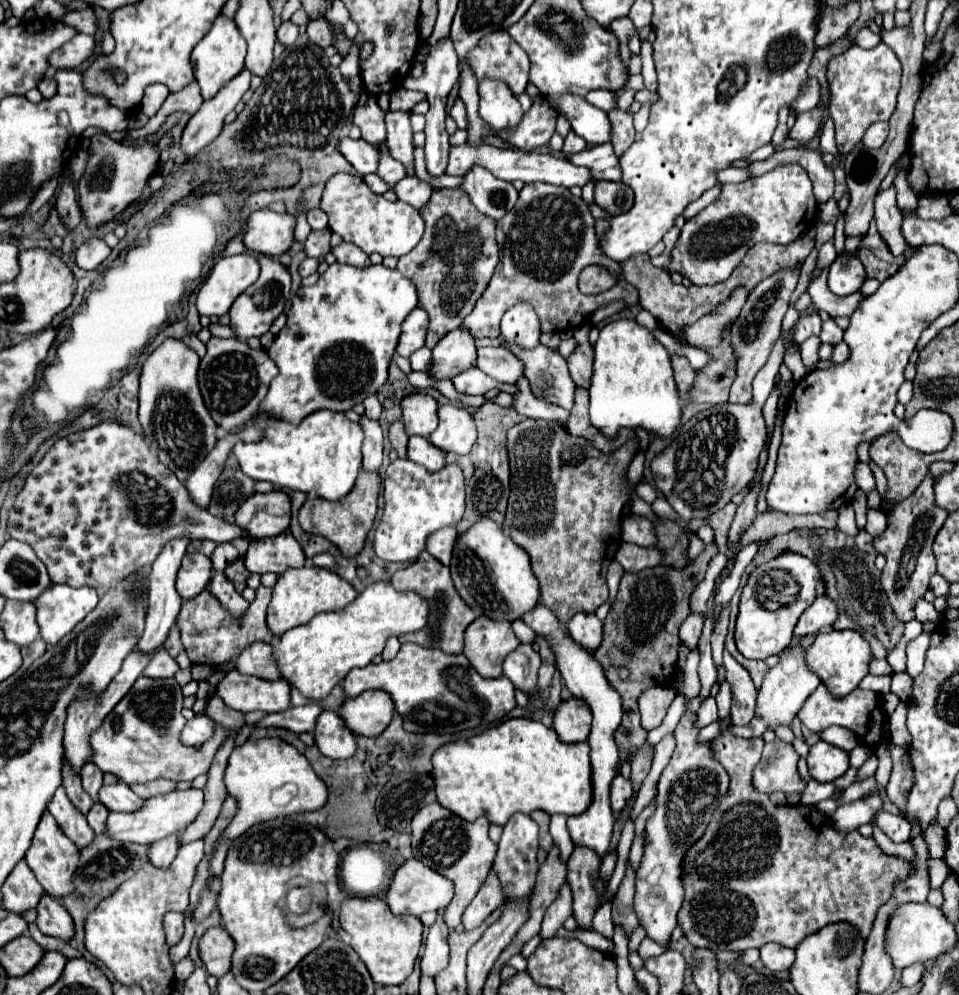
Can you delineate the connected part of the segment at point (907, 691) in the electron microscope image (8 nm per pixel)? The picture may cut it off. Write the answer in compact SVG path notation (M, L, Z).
M906 671L894 673L891 680L891 692L895 693L901 701L908 702L912 696L913 679Z

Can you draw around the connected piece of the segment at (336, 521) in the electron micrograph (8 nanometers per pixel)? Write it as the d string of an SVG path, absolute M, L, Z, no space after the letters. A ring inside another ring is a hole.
M360 470L358 480L354 484L354 488L344 496L344 500L318 500L318 498L308 498L298 514L300 526L306 532L314 532L320 534L324 538L328 538L330 542L334 542L344 556L354 556L362 550L364 540L368 530L372 528L372 522L376 518L376 500L378 500L378 492L380 492L380 474L378 472L366 472Z

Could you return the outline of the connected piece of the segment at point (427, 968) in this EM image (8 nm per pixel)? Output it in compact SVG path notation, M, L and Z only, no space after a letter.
M438 910L438 918L426 938L424 956L420 962L422 976L436 978L436 974L442 972L442 968L446 968L446 964L450 960L450 956L448 956L448 926L446 926L442 914L444 914L444 910Z

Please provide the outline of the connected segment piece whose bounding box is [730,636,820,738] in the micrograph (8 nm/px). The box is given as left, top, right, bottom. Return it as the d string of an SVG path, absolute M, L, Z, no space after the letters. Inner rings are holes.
M796 638L790 642L790 646L786 648L786 652L780 654L778 664L768 670L762 688L758 692L758 704L756 704L756 716L752 718L752 722L748 726L742 728L730 728L734 732L734 736L738 738L752 738L752 736L762 736L766 728L776 728L778 724L790 724L792 718L798 714L798 710L802 708L804 700L818 688L820 678L816 672L810 672L806 658L804 658L804 650L800 646L802 638Z

